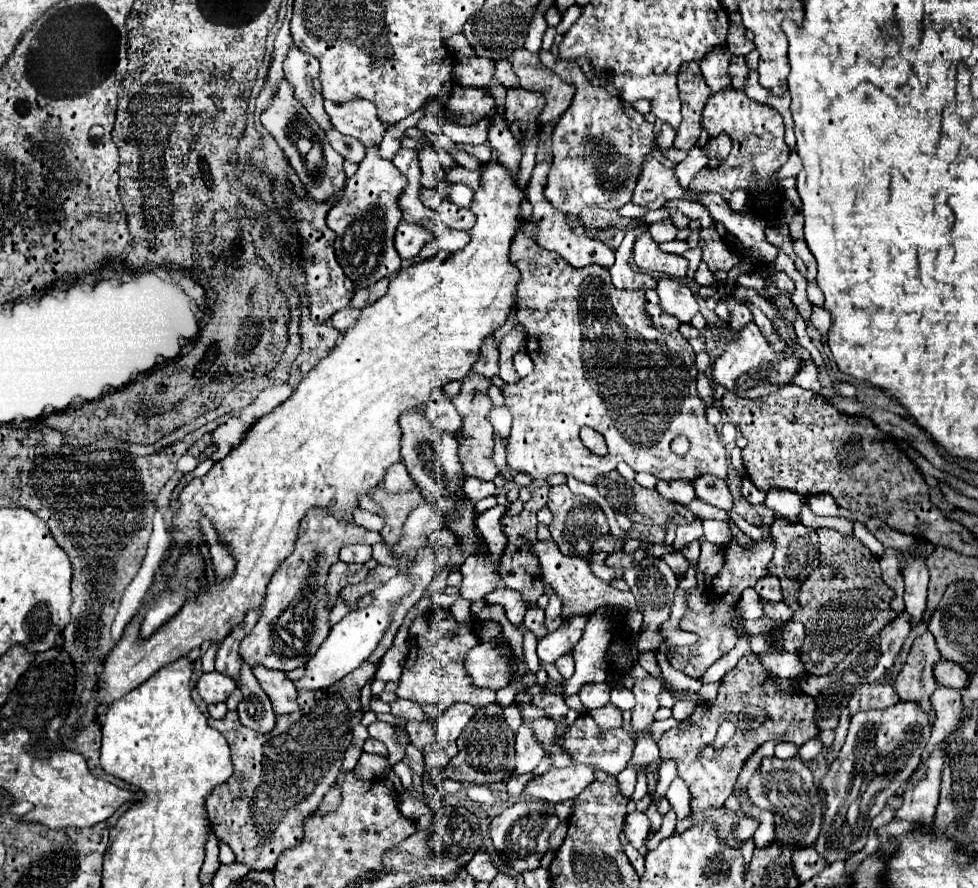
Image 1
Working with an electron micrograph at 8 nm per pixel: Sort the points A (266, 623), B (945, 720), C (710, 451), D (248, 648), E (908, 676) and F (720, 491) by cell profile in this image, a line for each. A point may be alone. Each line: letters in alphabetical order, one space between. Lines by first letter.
A D
B
C
E
F

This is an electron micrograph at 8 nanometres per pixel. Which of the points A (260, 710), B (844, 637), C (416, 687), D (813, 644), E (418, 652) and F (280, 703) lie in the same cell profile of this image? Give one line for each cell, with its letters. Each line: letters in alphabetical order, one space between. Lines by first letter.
A
B D
C E
F

